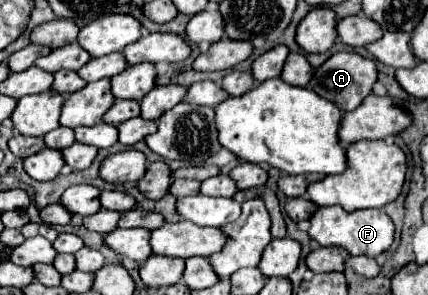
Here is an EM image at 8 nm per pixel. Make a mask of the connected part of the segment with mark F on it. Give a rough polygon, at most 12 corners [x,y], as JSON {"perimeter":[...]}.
{"perimeter":[[319,207],[309,237],[377,257],[393,243],[385,211]]}

